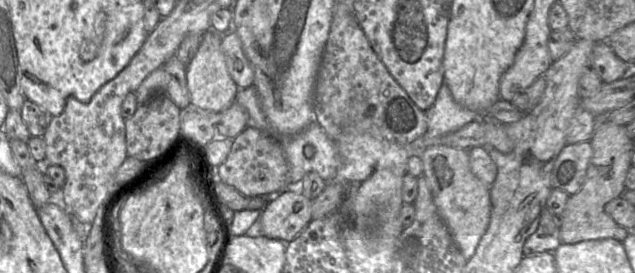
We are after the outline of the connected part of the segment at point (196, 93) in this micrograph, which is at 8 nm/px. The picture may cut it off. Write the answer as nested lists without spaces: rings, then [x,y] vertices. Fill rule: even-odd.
[[[213,29],[204,33],[195,56],[186,67],[190,103],[211,112],[220,112],[229,108],[235,102],[239,90],[228,72],[226,60],[221,51],[221,39],[222,34]]]

